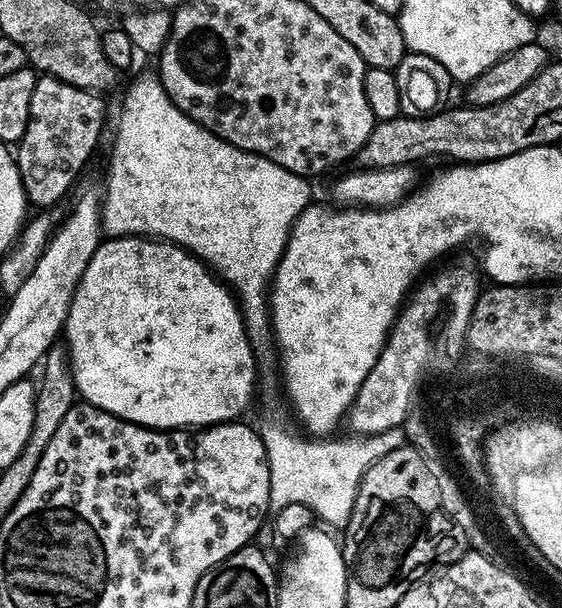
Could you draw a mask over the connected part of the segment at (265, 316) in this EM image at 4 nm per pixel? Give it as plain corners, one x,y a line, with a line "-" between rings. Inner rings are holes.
155,74
140,75
129,85
128,96
124,99
124,112
120,115
120,128
116,131
116,144
112,147
112,164
108,167
108,188
102,191
102,227
112,237
139,235
177,243
208,264
228,284
240,304
248,344
256,359
258,403
259,399
261,403
258,430
270,465
270,504
276,509
291,503
306,505
321,524
332,529
344,529
352,515
362,477
370,465
386,457
386,453
405,446
406,440
399,427
386,429
377,435
351,437
341,443
328,443
332,441
324,437
309,437
292,428
293,420
282,386
280,352
276,334
272,332
270,288
296,218
313,202
308,183
305,176
290,173
290,169
282,169
282,165
266,157
243,151
225,139
219,139
213,131
198,125
182,113
182,109
173,105

